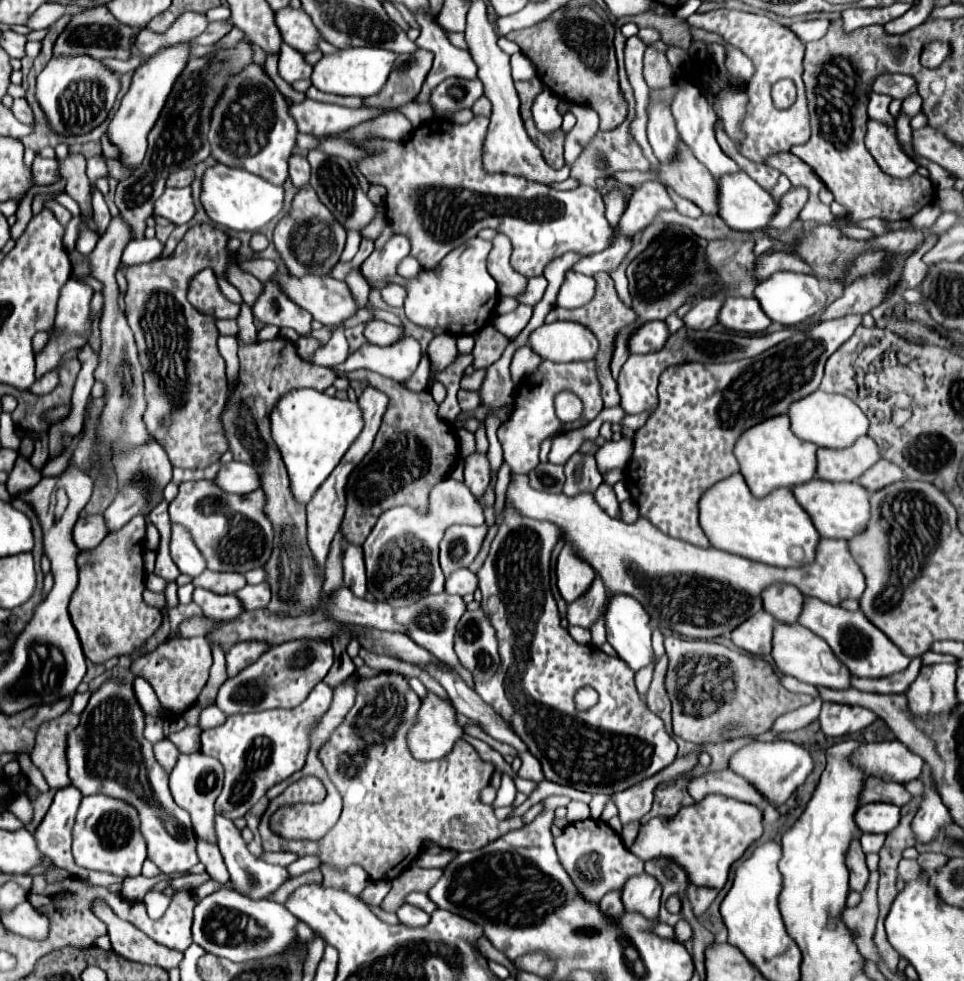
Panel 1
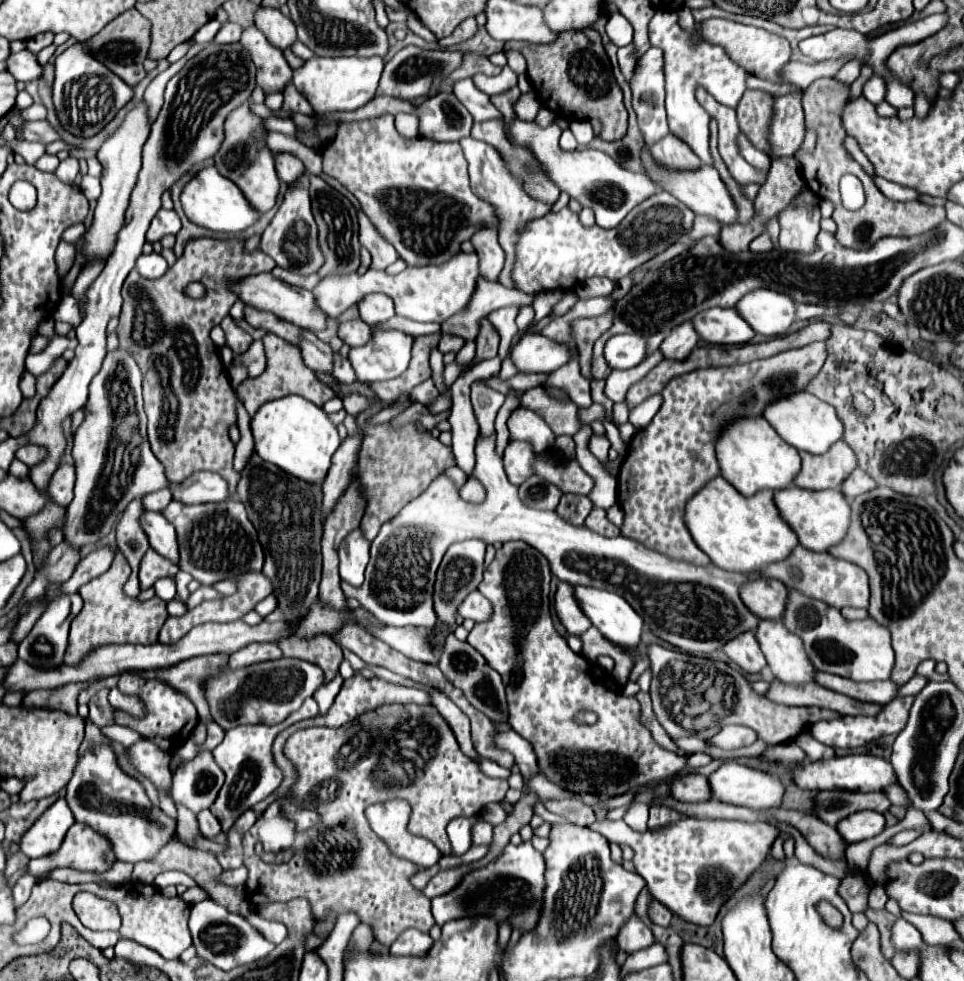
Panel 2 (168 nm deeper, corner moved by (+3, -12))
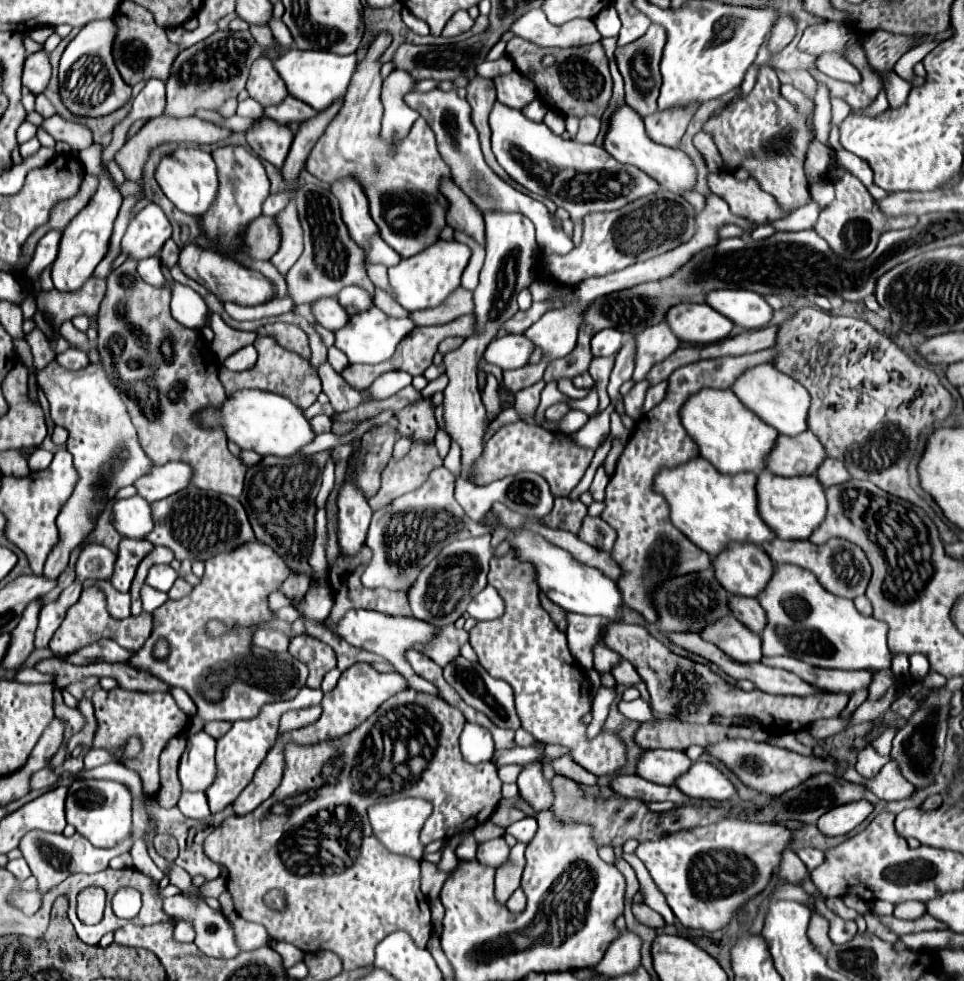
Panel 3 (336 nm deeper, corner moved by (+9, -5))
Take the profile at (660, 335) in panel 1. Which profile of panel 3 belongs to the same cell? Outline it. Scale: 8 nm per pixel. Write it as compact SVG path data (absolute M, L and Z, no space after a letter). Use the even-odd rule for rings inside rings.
M602 329L592 339L592 355L606 357L616 353L622 347L622 333L618 329Z

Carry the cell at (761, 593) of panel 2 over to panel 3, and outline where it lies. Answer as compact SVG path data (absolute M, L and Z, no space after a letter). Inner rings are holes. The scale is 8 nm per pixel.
M750 543L722 551L722 555L712 559L712 567L718 575L718 583L722 583L726 591L744 597L756 597L774 573L774 565L766 551L750 547Z

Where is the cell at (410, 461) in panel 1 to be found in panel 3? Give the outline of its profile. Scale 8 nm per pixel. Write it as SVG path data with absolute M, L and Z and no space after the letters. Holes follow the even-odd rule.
M414 443L410 447L410 453L402 461L390 459L386 469L382 471L382 487L380 491L368 501L370 507L376 511L384 505L388 505L392 499L416 491L426 477L430 475L432 469L440 467L442 459L438 457L436 445L422 445Z

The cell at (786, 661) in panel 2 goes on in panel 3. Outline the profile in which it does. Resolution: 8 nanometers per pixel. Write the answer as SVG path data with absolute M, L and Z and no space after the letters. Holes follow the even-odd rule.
M738 595L730 597L730 613L744 623L746 627L750 627L756 633L762 633L762 629L766 627L766 615L758 603L758 599L742 599Z

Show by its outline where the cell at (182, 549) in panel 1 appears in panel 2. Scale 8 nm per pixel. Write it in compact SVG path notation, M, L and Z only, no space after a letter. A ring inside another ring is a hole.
M146 512L142 514L142 528L148 534L150 546L170 562L176 562L178 566L180 550L178 550L178 538L174 526L160 512Z

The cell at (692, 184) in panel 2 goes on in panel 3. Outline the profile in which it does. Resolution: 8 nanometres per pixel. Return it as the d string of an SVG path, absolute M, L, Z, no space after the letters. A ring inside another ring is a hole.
M622 105L618 109L614 109L614 115L610 115L610 127L606 131L606 139L602 141L602 147L620 163L626 165L634 165L638 169L642 169L644 173L648 173L650 177L654 177L664 189L672 191L672 193L684 193L684 191L692 191L694 183L696 183L696 169L692 165L692 161L686 157L686 153L682 153L680 149L672 149L672 147L664 147L654 143L646 131L644 131L644 121L642 117L628 105Z

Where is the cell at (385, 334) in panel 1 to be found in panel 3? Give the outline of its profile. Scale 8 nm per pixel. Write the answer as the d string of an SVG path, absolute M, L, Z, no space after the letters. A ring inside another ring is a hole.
M320 297L312 303L312 315L322 327L336 331L348 323L348 313L340 307L336 297Z

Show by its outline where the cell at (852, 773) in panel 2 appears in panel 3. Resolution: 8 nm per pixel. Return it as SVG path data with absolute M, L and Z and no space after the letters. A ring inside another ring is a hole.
M724 739L722 743L712 743L710 747L704 747L706 753L722 761L732 773L750 789L766 795L782 795L788 789L800 785L804 779L816 775L816 773L834 773L834 765L820 757L802 757L794 751L770 745L770 743L756 743L746 739Z

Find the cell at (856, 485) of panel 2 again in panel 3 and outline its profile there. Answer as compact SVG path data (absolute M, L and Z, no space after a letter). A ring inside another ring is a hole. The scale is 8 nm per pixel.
M826 459L822 463L822 467L818 467L816 471L818 481L822 483L822 487L832 487L838 483L844 483L850 479L850 473L846 471L846 467L842 463L838 463L836 459Z

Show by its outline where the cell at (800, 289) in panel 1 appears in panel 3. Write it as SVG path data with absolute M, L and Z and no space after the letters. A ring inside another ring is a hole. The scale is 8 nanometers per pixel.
M720 289L706 295L704 303L716 311L722 311L722 315L726 315L734 325L740 325L744 329L766 327L772 317L770 305L762 299L762 295L754 291Z

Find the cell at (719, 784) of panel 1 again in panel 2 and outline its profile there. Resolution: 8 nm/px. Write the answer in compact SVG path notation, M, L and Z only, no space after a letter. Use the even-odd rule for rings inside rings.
M684 772L680 776L674 776L670 782L670 792L678 802L708 802L712 800L710 782L702 774L690 774Z

